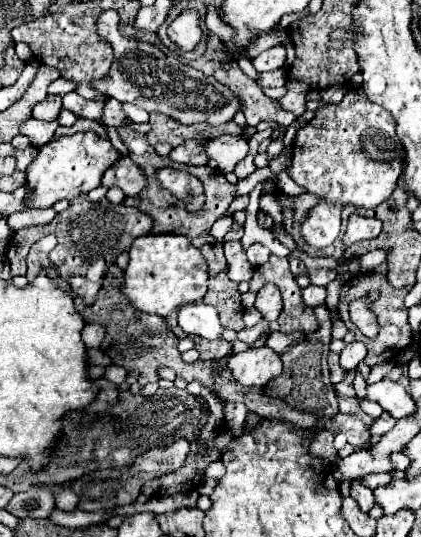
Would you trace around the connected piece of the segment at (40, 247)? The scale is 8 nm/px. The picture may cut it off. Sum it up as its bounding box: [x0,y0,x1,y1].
[27,236,57,278]

